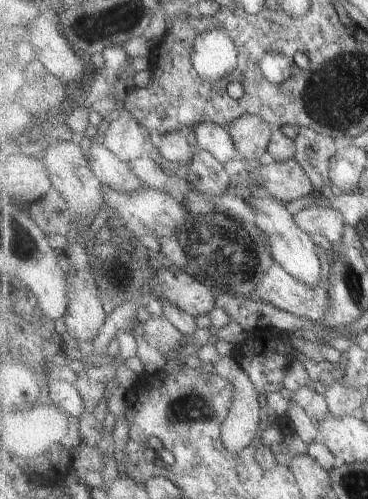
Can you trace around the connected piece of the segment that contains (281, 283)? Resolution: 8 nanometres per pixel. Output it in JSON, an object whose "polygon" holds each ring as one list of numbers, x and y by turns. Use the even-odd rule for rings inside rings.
{"polygon":[[275,261,262,283,250,295,256,301,273,303,280,309,289,311,314,322,322,322,330,309,330,285,322,282,311,286,289,274]]}

